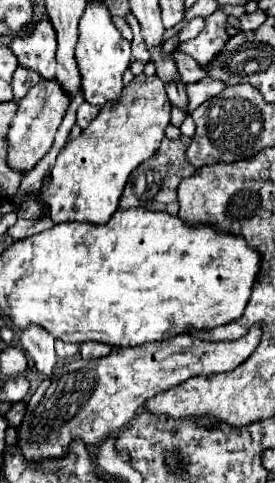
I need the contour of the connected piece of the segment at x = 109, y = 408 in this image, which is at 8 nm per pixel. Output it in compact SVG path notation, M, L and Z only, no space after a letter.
M259 325L251 327L249 333L237 341L197 341L183 333L157 343L143 343L133 349L119 349L113 351L113 357L107 355L97 361L79 359L61 363L25 401L27 411L17 429L17 447L27 461L43 463L65 457L65 449L77 437L83 437L87 445L103 443L109 433L125 427L147 399L189 377L235 369L255 351L259 339Z

